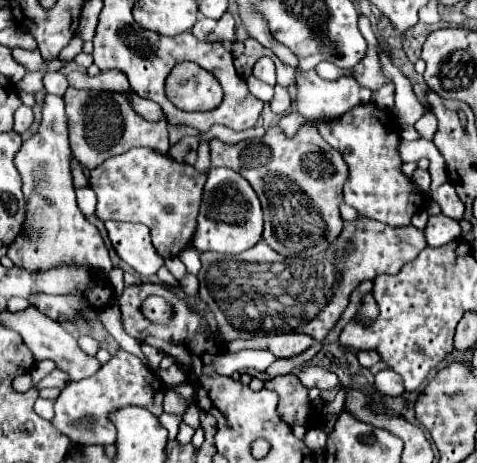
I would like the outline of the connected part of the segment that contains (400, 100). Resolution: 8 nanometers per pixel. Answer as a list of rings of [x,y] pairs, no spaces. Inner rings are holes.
[[[378,46],[378,56],[380,56],[382,74],[386,74],[386,78],[392,80],[395,85],[395,117],[401,124],[413,126],[427,111],[428,106],[424,106],[417,99],[409,79],[400,72],[400,68],[392,64],[390,56],[380,46]]]

